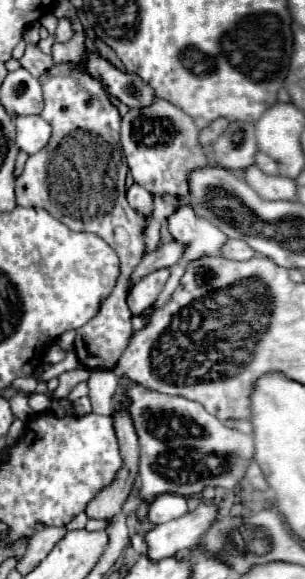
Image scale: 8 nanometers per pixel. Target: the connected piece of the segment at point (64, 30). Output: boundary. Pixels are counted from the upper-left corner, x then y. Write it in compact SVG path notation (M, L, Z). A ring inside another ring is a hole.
M61 19L59 21L59 27L57 27L57 33L55 33L55 41L57 43L67 43L71 39L73 31L71 31L71 23L67 19Z

